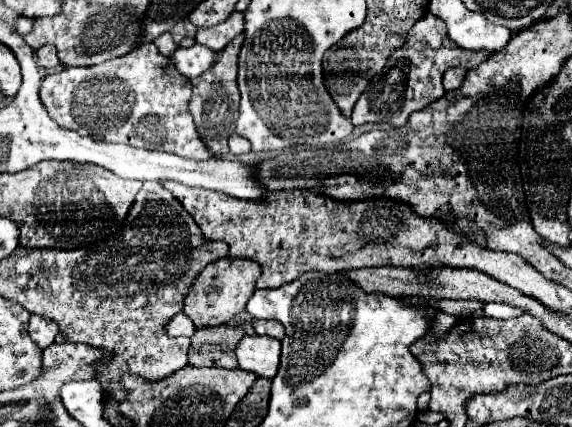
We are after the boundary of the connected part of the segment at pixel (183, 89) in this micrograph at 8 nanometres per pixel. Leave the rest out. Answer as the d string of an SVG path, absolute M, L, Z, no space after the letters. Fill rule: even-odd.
M141 44L129 54L97 64L97 66L85 66L85 68L65 68L61 72L47 74L41 80L39 98L43 106L47 106L49 116L65 130L75 130L81 136L97 138L103 142L121 142L145 150L161 150L171 152L181 158L191 160L207 160L213 154L207 150L207 146L201 142L193 116L189 114L189 98L191 98L191 82L189 78L181 76L177 68L173 66L171 58L165 58L157 46Z

